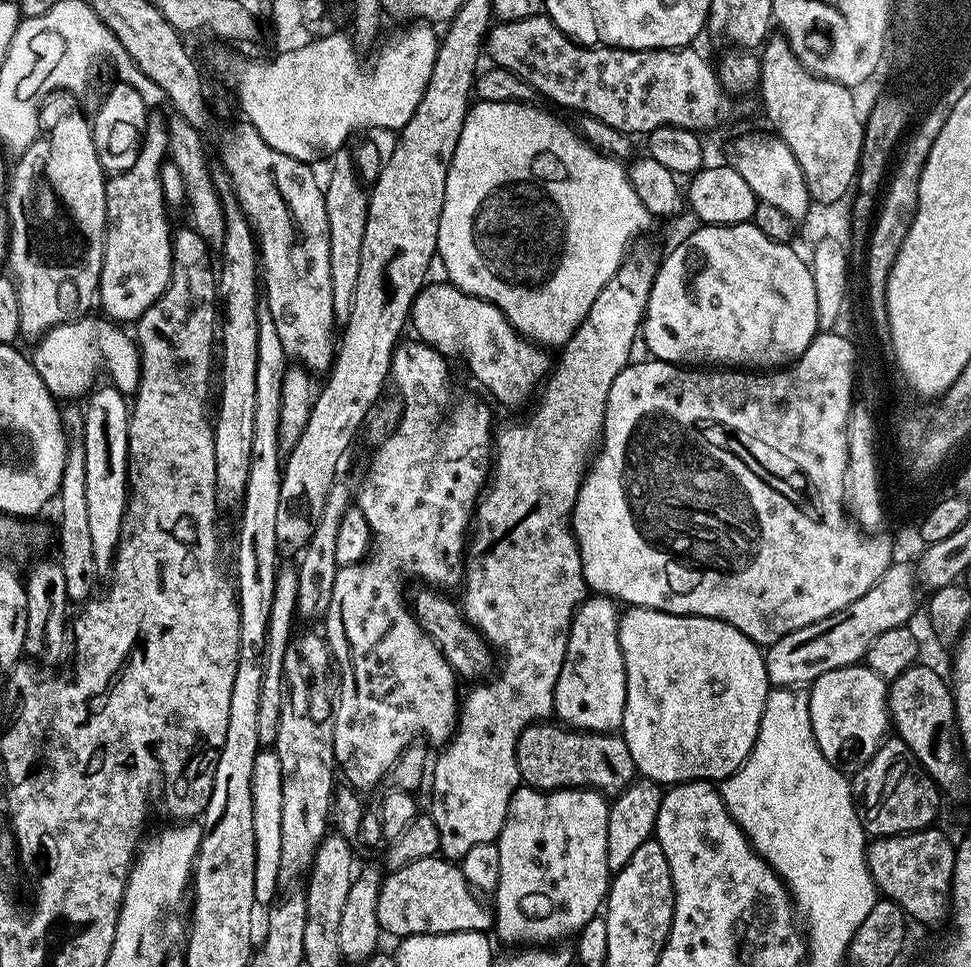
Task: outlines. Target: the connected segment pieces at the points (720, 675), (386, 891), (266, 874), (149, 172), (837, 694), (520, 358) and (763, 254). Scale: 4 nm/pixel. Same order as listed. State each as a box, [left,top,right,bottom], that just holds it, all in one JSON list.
[[618,607,770,786],[378,855,494,938],[251,749,282,907],[98,115,174,322],[807,663,889,774],[411,282,550,405],[642,222,819,370]]

